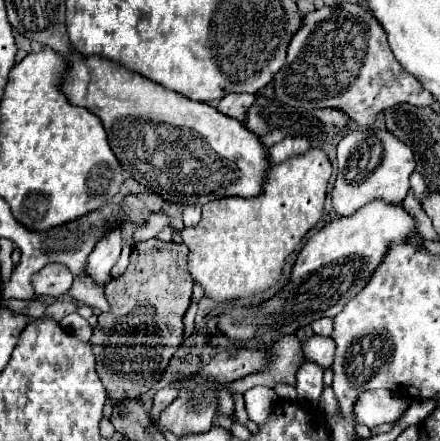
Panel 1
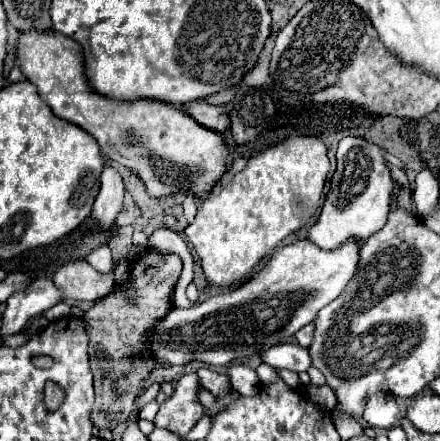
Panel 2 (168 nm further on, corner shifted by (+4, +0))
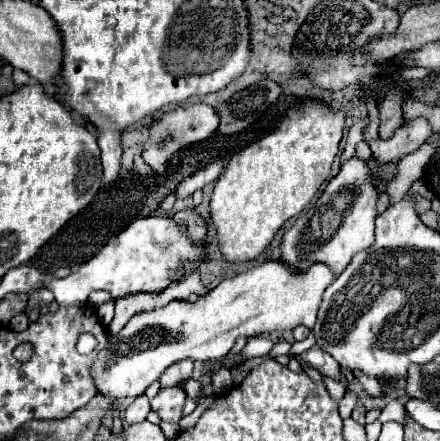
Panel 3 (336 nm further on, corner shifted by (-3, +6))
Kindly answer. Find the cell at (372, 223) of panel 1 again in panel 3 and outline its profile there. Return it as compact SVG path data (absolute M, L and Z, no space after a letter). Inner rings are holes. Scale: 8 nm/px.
M268 260L264 264L258 264L252 270L246 270L242 274L222 280L214 290L200 296L196 302L172 300L162 308L140 312L130 318L128 326L124 326L118 336L108 338L110 346L104 352L98 352L98 360L92 366L94 382L98 390L112 400L120 400L126 396L140 396L174 362L180 362L186 358L212 362L212 360L224 358L238 338L248 340L260 334L294 330L296 326L314 328L324 290L332 284L332 280L336 280L336 274L330 270L328 264L322 264L322 262L312 262L306 270L294 270L284 260Z

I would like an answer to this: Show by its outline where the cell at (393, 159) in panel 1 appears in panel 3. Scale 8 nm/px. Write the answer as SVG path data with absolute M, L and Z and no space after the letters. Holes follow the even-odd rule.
M358 156L348 158L342 164L340 172L326 186L316 206L302 212L294 226L284 234L280 258L284 258L284 262L292 262L292 266L308 266L308 262L328 262L328 266L332 266L332 270L340 274L350 264L354 254L374 242L378 194L380 192L376 188L376 178L366 160Z

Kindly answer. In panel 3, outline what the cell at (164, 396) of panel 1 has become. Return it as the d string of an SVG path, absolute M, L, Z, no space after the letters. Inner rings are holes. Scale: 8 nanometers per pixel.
M182 360L172 364L162 376L160 376L160 388L168 388L168 386L180 386L184 384L190 376L192 376L192 360Z

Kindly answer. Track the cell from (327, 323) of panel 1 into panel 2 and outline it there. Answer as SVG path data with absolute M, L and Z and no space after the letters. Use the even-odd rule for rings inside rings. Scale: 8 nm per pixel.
M307 324L305 328L301 328L295 338L297 338L297 344L303 346L303 348L309 348L311 340L313 340L313 330L315 330L315 324Z

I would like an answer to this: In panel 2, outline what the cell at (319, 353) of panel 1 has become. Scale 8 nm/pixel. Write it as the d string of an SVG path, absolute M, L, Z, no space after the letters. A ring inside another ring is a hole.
M277 344L273 348L267 348L259 354L261 362L275 366L275 368L287 368L293 372L305 372L311 366L309 352L301 348L299 344Z

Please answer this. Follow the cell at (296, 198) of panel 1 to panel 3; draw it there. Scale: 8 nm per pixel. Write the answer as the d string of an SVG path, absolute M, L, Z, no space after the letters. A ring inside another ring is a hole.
M306 102L302 110L290 110L288 116L278 124L278 128L272 134L250 144L228 162L224 174L218 178L214 192L210 196L210 222L216 228L218 248L228 264L256 260L264 252L264 248L274 240L284 222L298 216L312 202L320 186L328 180L330 166L338 154L342 128L344 128L342 110L334 110L328 104Z

